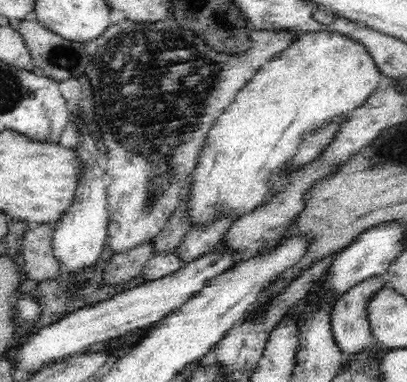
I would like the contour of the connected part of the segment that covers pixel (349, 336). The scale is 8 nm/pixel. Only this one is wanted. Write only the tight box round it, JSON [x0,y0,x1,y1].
[332,273,387,355]

